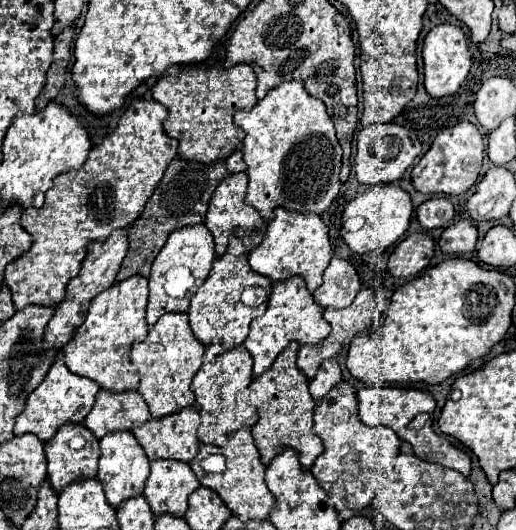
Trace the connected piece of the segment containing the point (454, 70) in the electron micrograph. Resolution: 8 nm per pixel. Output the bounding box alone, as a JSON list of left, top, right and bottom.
[423,23,471,97]

